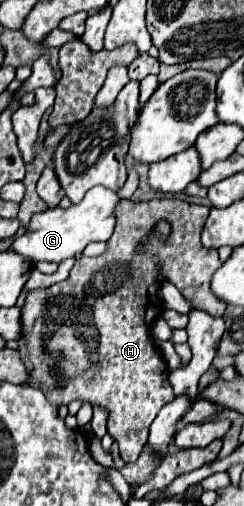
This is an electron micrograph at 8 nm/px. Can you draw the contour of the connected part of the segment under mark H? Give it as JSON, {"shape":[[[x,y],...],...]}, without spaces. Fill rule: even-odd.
{"shape":[[[122,199],[122,201],[118,201],[118,207],[116,207],[114,213],[116,215],[116,226],[110,238],[110,247],[108,247],[102,255],[98,255],[98,257],[80,257],[80,259],[76,261],[76,265],[72,267],[70,277],[68,277],[66,281],[56,283],[56,285],[52,285],[52,287],[48,287],[48,289],[34,289],[34,291],[28,291],[28,293],[26,293],[26,301],[24,301],[24,305],[22,305],[22,335],[20,335],[20,339],[18,339],[18,353],[20,353],[20,359],[22,359],[24,365],[26,365],[26,371],[28,371],[28,385],[30,385],[30,387],[40,387],[42,381],[48,383],[48,397],[46,397],[46,399],[50,399],[50,403],[54,403],[54,405],[68,405],[70,401],[80,399],[80,401],[90,401],[90,403],[94,403],[94,405],[100,405],[100,407],[108,409],[108,433],[110,433],[112,439],[120,445],[122,459],[124,459],[124,461],[136,461],[138,455],[140,455],[140,451],[142,451],[142,447],[146,445],[150,423],[154,421],[154,417],[158,415],[158,411],[160,411],[168,401],[174,399],[174,389],[170,387],[170,381],[168,381],[168,367],[166,367],[164,359],[160,357],[158,349],[154,347],[152,339],[148,337],[148,329],[152,327],[154,319],[162,313],[162,301],[160,301],[160,297],[158,297],[160,285],[162,285],[164,281],[174,283],[178,291],[182,293],[195,309],[208,311],[208,313],[214,315],[214,317],[222,317],[222,313],[224,313],[224,309],[226,309],[226,303],[220,301],[220,299],[216,299],[214,293],[210,291],[210,279],[212,279],[214,271],[222,265],[220,259],[218,259],[218,251],[216,251],[216,249],[206,249],[206,247],[202,247],[202,243],[200,243],[200,233],[202,233],[202,227],[204,227],[206,219],[208,219],[208,213],[210,213],[208,207],[204,207],[204,205],[190,205],[190,203],[180,201],[180,199],[152,199],[152,201],[146,201],[146,203],[136,203],[136,201],[130,201],[130,199]],[[158,219],[166,219],[166,221],[172,225],[172,235],[168,237],[168,241],[166,241],[166,243],[156,241],[156,243],[152,243],[152,245],[148,247],[148,251],[136,251],[138,241],[140,241],[144,235],[150,233],[150,229],[154,227],[154,223],[156,223]]]}

